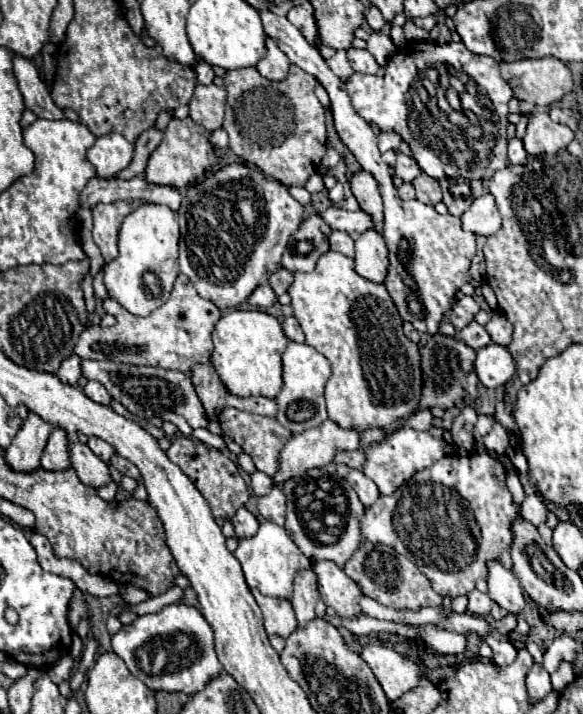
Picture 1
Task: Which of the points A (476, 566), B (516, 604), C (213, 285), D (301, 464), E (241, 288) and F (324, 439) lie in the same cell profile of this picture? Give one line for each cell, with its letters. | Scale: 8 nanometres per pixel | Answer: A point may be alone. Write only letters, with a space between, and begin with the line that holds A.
A
B
C E
D F

